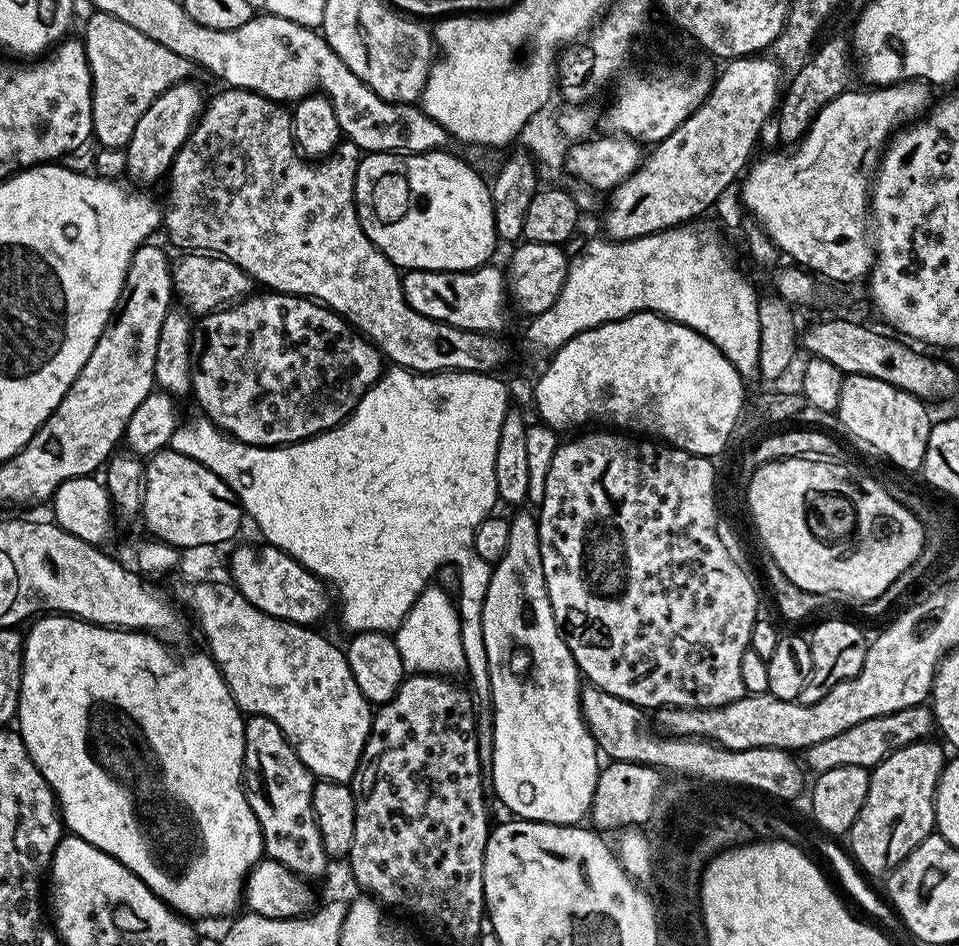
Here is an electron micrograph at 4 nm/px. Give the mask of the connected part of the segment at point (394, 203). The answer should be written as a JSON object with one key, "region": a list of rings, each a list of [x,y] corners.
{"region":[[[452,150],[439,152],[369,152],[361,159],[356,171],[356,213],[360,225],[368,240],[386,254],[393,264],[401,270],[430,270],[431,272],[471,272],[474,268],[483,268],[489,263],[492,251],[498,245],[496,227],[494,226],[494,206],[492,205],[492,190],[489,181],[483,180],[466,161],[460,156],[455,156]]]}

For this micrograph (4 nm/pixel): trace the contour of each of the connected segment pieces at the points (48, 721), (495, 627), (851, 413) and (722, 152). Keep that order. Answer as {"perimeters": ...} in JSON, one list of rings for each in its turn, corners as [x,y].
{"perimeters":[[[[44,614],[39,618],[31,621],[32,629],[23,633],[24,640],[24,665],[21,670],[21,692],[20,706],[18,713],[18,731],[20,737],[24,740],[24,745],[28,751],[29,758],[36,763],[38,770],[42,774],[42,778],[46,778],[46,782],[52,788],[53,797],[58,805],[58,811],[62,817],[62,824],[71,835],[82,838],[86,842],[90,842],[90,846],[94,846],[98,850],[102,850],[106,854],[110,854],[118,862],[122,862],[122,866],[126,866],[147,888],[150,889],[162,901],[168,905],[173,912],[179,912],[185,918],[193,918],[192,916],[228,916],[231,917],[237,911],[236,907],[241,907],[242,893],[244,891],[244,882],[248,879],[248,874],[259,860],[265,855],[264,839],[262,838],[262,830],[258,826],[258,820],[254,814],[254,810],[250,810],[250,802],[248,795],[244,792],[244,721],[240,707],[234,702],[234,698],[230,694],[230,690],[226,686],[226,682],[222,678],[222,674],[218,670],[218,666],[212,661],[212,657],[207,651],[188,652],[185,656],[175,656],[171,652],[169,645],[161,640],[159,636],[150,632],[134,632],[126,628],[104,628],[100,624],[89,624],[87,620],[78,620],[74,616],[66,616],[63,614]]],[[[535,515],[512,516],[508,521],[510,538],[506,545],[506,554],[494,565],[490,586],[486,590],[486,602],[482,606],[482,638],[486,642],[486,658],[488,659],[488,677],[492,691],[492,772],[490,768],[490,788],[496,791],[496,796],[509,808],[513,817],[522,820],[532,820],[535,824],[563,824],[576,826],[580,820],[589,815],[592,810],[592,799],[596,793],[596,783],[600,777],[602,756],[596,747],[596,740],[590,734],[584,715],[580,712],[580,689],[582,673],[576,667],[576,659],[564,640],[560,627],[556,624],[554,610],[550,606],[550,598],[546,590],[546,578],[542,570],[542,550],[540,549],[540,521]]],[[[854,374],[845,375],[835,415],[840,416],[841,426],[854,439],[869,444],[902,471],[919,473],[924,467],[926,442],[934,423],[933,417],[928,417],[928,408],[925,401],[906,390],[898,390],[898,386],[890,386],[890,382]]],[[[757,54],[727,61],[720,77],[709,87],[704,102],[692,111],[690,118],[686,118],[686,122],[682,122],[674,134],[660,141],[645,155],[638,171],[612,189],[604,220],[605,235],[609,239],[636,240],[638,237],[665,232],[668,228],[692,222],[695,216],[702,215],[707,208],[709,211],[715,205],[722,190],[733,187],[741,179],[742,173],[753,159],[752,147],[755,146],[764,123],[773,119],[782,95],[781,65],[771,58],[763,60],[764,58]]]]}

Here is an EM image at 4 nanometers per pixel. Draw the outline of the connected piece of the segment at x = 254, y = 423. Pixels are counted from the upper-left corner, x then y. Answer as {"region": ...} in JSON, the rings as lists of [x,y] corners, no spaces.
{"region":[[[271,290],[261,291],[259,294],[245,296],[243,300],[231,306],[217,308],[215,312],[199,317],[192,330],[192,391],[196,396],[205,417],[216,427],[234,440],[244,444],[253,444],[259,448],[278,448],[285,444],[296,444],[300,440],[309,440],[320,432],[337,428],[347,416],[355,410],[358,402],[375,386],[382,375],[382,357],[380,351],[369,340],[365,340],[347,320],[343,320],[337,312],[324,307],[323,304],[306,296],[290,296],[282,292]]]}

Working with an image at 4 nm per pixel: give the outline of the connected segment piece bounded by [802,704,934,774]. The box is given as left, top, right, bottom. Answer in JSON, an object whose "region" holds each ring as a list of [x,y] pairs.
{"region":[[[919,704],[906,710],[898,710],[894,714],[866,718],[866,722],[858,722],[858,726],[842,730],[842,734],[834,734],[834,738],[814,742],[814,746],[803,749],[802,764],[812,774],[838,770],[838,766],[858,766],[871,770],[881,764],[887,756],[894,754],[894,750],[902,750],[902,746],[929,739],[933,735],[931,732],[934,732],[931,707]]]}

